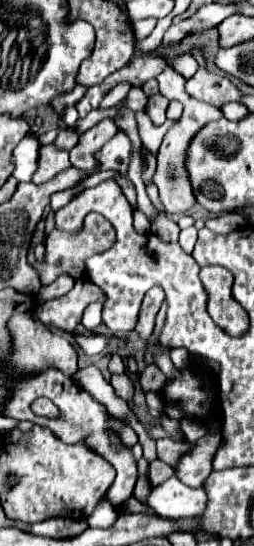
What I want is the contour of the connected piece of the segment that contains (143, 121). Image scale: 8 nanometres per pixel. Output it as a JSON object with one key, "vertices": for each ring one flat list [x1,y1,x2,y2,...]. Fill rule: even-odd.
{"vertices":[[138,111,138,113,136,113,136,121,138,121,140,139,142,139,142,143,144,143,152,153,156,153,156,149,160,147,164,133,178,123,178,121,166,121,164,125,154,125,154,123,150,121,150,117,148,117,146,111]]}

